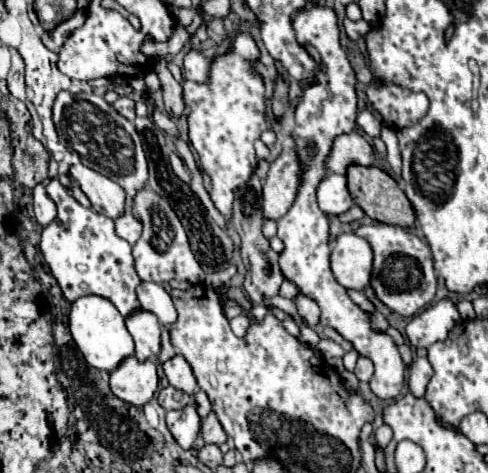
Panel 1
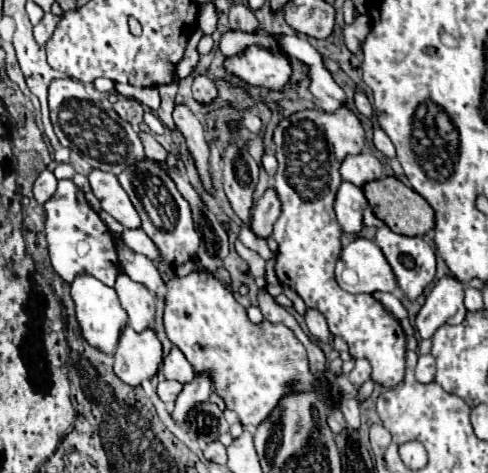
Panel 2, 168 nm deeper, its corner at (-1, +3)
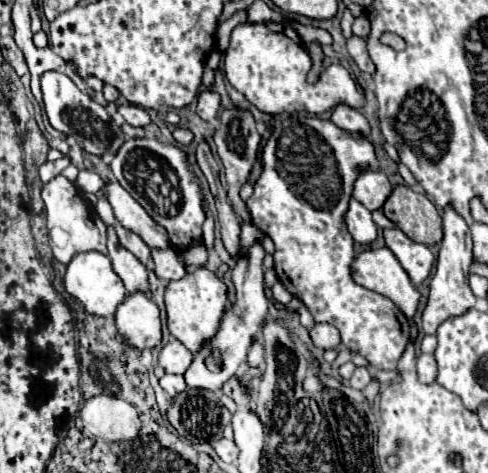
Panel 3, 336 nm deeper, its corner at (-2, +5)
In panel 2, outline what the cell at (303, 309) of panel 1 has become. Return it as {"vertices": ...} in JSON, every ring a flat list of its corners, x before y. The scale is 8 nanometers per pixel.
{"vertices":[[307,310,307,314,305,314,305,324,307,324,309,334,311,334,313,338,317,338,317,340,321,340,321,342,329,342,329,340,331,340,329,326,327,326,327,322,325,322,325,318,323,318,321,312,317,312,317,310]]}

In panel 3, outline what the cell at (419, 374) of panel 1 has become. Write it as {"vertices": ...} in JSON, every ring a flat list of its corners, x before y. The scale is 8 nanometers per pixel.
{"vertices":[[420,354,418,356,418,380,424,384,434,382,438,376,434,354]]}

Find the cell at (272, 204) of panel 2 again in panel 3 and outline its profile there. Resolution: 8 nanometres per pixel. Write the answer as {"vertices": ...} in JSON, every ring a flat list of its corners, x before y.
{"vertices":[[256,240,246,250,246,260,236,260,236,266,232,270,232,280,236,286,236,302,226,310,218,334,204,344,204,348,194,356,192,366,186,370,186,386,188,388,204,388,204,390,220,390,222,384,232,378,238,370,238,366,246,360,246,352,254,340,254,336,260,334,262,324,268,314,268,300,264,296,264,280,262,280,262,260,266,252,262,248,262,240]]}

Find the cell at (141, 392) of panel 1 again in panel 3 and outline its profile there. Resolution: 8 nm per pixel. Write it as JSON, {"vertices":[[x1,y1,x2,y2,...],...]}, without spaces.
{"vertices":[[146,294,126,296,116,310,116,328,124,342,134,350,148,350,160,346,160,312]]}

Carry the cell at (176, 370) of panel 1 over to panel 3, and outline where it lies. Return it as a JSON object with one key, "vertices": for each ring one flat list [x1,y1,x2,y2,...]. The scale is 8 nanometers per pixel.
{"vertices":[[170,338,170,342,160,350,160,366,166,370,166,374,184,374,190,368,190,364,190,350,176,338]]}

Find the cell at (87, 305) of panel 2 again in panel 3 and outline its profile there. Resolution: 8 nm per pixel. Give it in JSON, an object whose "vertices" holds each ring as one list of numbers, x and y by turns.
{"vertices":[[82,252,76,254,72,258,72,262,68,264,68,272,64,276,64,286,66,292,76,298,84,310,92,316,100,316,100,318,110,318,116,314,118,304,122,304,122,300,126,300,126,290,122,280,116,276,116,272,112,270,110,258,100,254,100,252]]}

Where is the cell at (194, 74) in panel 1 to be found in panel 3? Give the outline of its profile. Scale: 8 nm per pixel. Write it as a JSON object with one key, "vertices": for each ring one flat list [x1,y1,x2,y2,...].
{"vertices":[[204,90,198,94,196,112,202,120,214,120,220,110,220,94,214,90]]}

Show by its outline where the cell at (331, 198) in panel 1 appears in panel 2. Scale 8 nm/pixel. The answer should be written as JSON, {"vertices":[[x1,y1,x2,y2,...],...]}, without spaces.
{"vertices":[[341,182,335,202,335,212,341,228,347,234,359,234,363,228,363,210,367,208,367,198,363,190,349,182]]}

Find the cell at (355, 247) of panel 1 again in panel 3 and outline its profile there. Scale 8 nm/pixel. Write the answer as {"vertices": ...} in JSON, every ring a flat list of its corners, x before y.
{"vertices":[[388,248,360,252,352,260,350,270,356,284,390,298,406,318,414,316,420,294]]}

